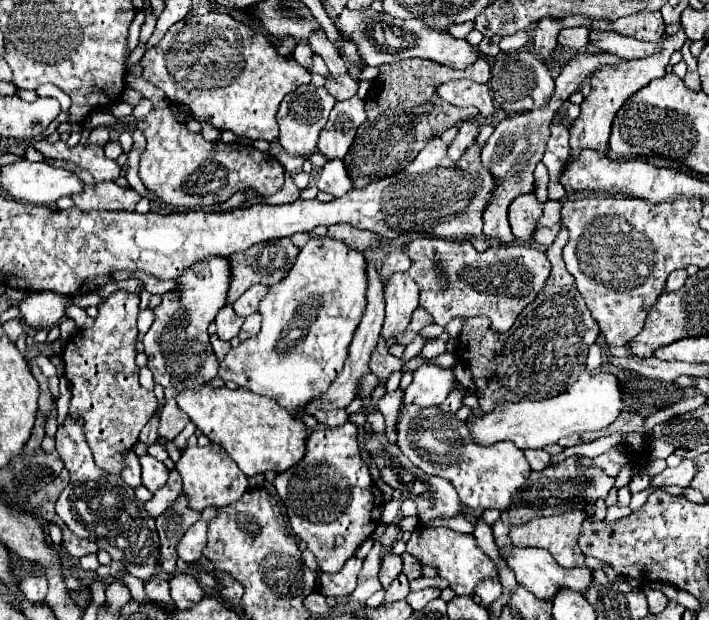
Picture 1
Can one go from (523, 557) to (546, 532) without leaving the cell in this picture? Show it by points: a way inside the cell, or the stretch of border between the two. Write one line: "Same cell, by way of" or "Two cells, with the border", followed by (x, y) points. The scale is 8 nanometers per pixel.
Two cells, with the border (513, 545), (516, 545), (518, 548), (546, 549), (562, 568), (572, 569), (583, 566)

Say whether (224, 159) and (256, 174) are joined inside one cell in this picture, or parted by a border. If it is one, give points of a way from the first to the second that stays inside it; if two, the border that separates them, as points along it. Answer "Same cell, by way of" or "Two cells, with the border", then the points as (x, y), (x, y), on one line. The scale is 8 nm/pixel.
Same cell, by way of (248, 161)

